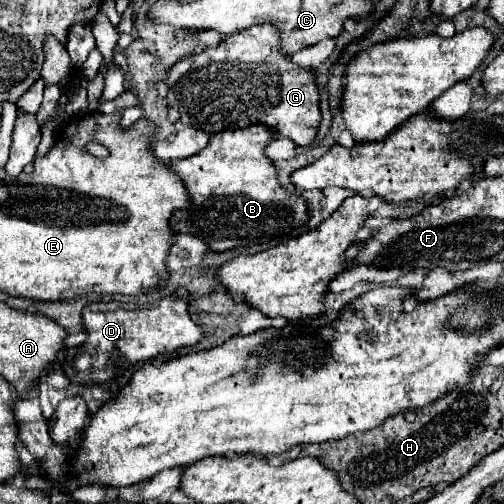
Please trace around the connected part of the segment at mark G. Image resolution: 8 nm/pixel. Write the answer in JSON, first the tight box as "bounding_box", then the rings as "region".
{"bounding_box":[166,23,322,147],"region":[[[268,23],[232,33],[218,47],[214,49],[208,47],[200,53],[194,53],[178,61],[172,67],[166,85],[170,85],[166,103],[180,111],[180,121],[184,125],[192,125],[210,133],[226,129],[244,129],[252,123],[262,123],[274,129],[278,137],[288,137],[296,145],[306,147],[314,141],[322,119],[316,75],[310,69],[292,63],[290,57],[286,57],[280,51],[280,39],[276,39],[276,27],[268,27]]]}

